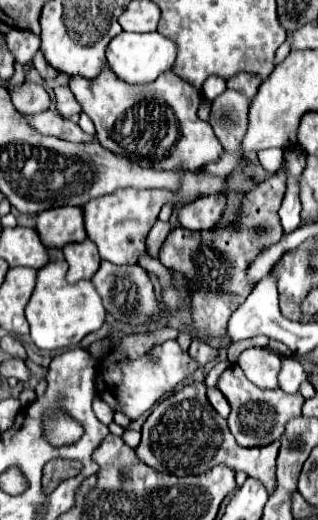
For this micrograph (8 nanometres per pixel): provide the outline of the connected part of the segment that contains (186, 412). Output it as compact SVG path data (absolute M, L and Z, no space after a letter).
M203 383L185 385L181 391L161 401L143 423L143 439L135 451L145 465L177 477L199 475L219 463L225 463L233 471L245 471L249 477L259 479L267 487L268 493L273 493L277 485L275 459L279 441L273 441L265 447L239 447L233 441L227 421L219 417L219 413L215 413L211 403L207 401Z

